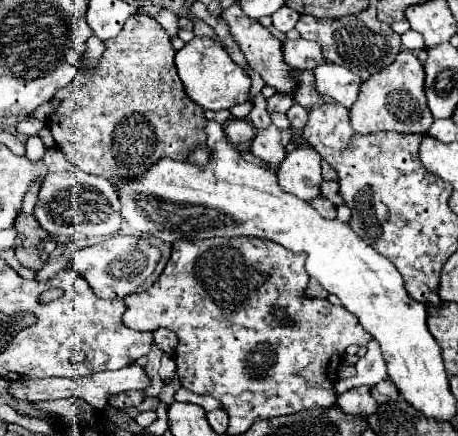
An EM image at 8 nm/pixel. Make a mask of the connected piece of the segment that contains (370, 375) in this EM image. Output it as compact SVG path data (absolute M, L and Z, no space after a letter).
M376 340L368 342L368 352L366 352L366 356L362 356L356 362L356 370L358 370L358 374L354 378L346 378L346 380L336 382L338 392L346 392L358 384L376 386L380 380L386 378L386 362L380 354L380 346Z

